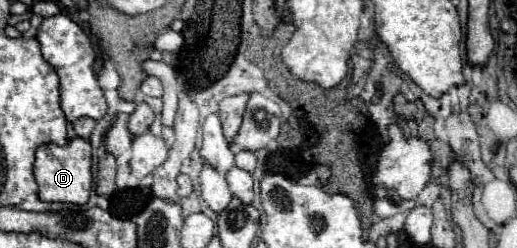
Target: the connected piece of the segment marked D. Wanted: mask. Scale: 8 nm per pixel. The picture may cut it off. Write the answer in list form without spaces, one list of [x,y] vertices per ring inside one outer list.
[[[71,138],[65,146],[45,144],[35,150],[33,176],[39,186],[39,198],[45,202],[85,204],[91,192],[91,146],[85,138]]]

